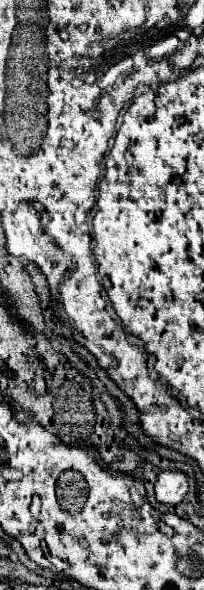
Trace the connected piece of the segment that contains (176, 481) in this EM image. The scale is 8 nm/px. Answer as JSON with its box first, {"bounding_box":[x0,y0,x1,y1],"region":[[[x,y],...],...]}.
{"bounding_box":[155,470,187,506],"region":[[[161,470],[155,482],[155,498],[161,504],[177,506],[187,494],[187,476],[177,470]]]}

